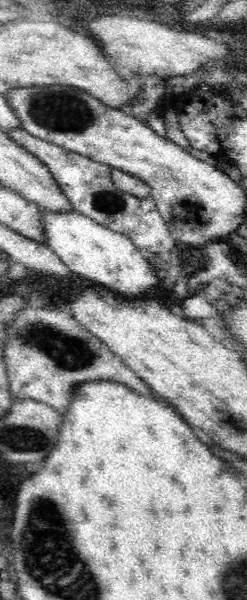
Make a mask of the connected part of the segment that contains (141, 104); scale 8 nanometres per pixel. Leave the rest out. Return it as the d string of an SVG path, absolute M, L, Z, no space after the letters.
M142 76L141 92L137 95L133 107L133 116L147 125L150 111L157 109L158 101L164 98L167 79L159 76Z

